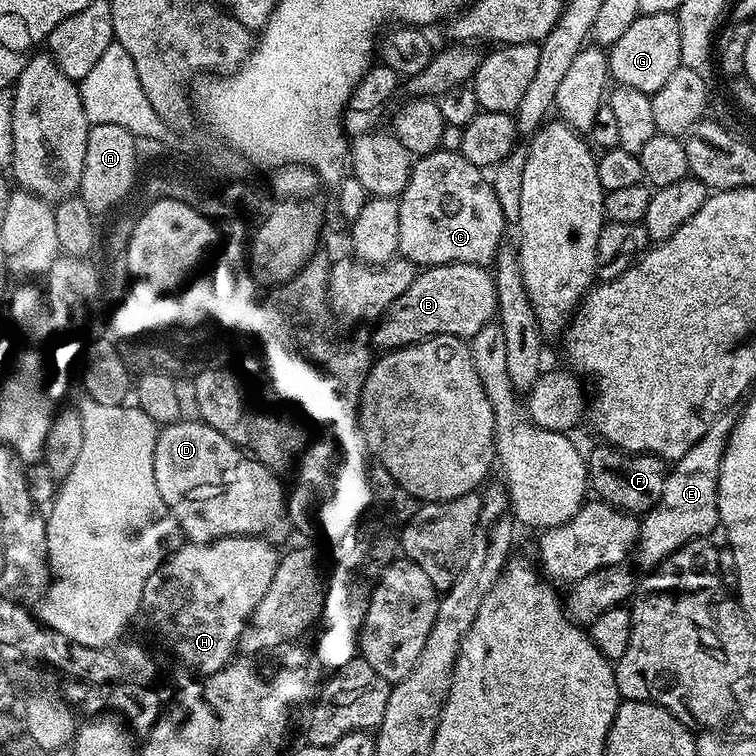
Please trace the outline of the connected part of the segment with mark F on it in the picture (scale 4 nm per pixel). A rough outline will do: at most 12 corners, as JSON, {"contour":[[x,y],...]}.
{"contour":[[600,446],[587,453],[591,491],[621,512],[649,512],[665,461]]}

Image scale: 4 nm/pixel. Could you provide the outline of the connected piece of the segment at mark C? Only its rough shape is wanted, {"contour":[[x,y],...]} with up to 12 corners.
{"contour":[[443,150],[398,198],[399,255],[491,265],[504,208],[485,169]]}

